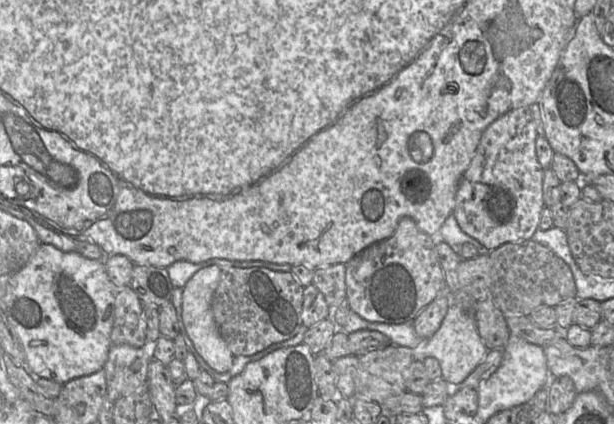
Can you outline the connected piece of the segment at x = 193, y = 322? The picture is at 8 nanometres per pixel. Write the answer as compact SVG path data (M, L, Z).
M212 264L198 270L183 287L180 334L190 353L198 354L214 371L225 373L231 368L234 356L219 333L211 308L220 275L221 268Z

